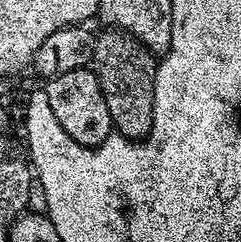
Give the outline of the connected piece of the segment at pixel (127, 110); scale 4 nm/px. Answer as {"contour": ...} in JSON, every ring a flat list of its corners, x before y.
{"contour":[[105,27,104,33,96,36,96,49,92,55,90,65,96,73,102,94,106,98,106,106,110,106,110,118,113,129,127,140,142,140,152,128,154,118,154,78,156,77,157,57,138,42,128,32,122,32,118,28]]}

